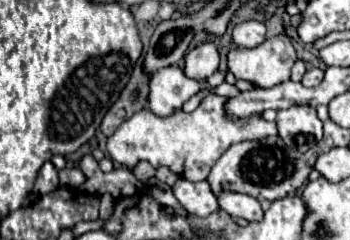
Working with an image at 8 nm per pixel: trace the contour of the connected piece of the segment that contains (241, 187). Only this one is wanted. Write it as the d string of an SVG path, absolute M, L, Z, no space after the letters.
M262 139L262 141L236 143L218 159L218 163L212 167L212 171L208 175L208 183L210 183L214 193L220 193L222 189L238 191L238 193L252 195L258 201L262 201L262 199L274 201L274 199L286 197L290 193L296 193L296 189L300 189L300 185L304 185L306 181L308 181L308 177L294 177L294 149L288 149L284 145L284 141L280 141L280 139Z

